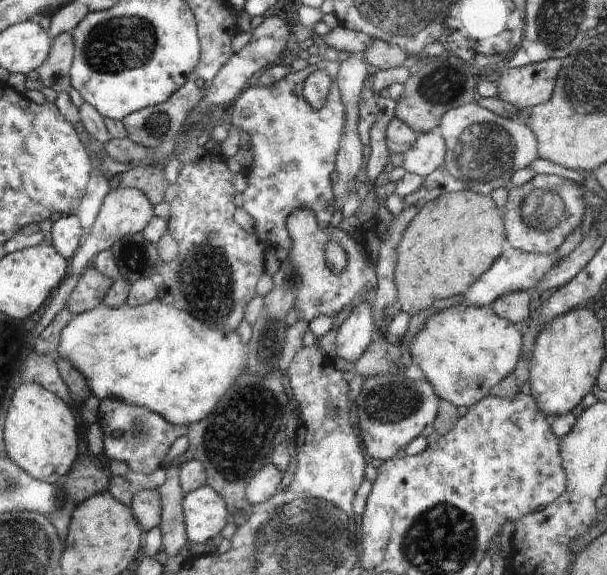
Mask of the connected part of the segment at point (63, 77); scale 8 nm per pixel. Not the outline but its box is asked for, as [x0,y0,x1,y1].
[35,32,74,94]

